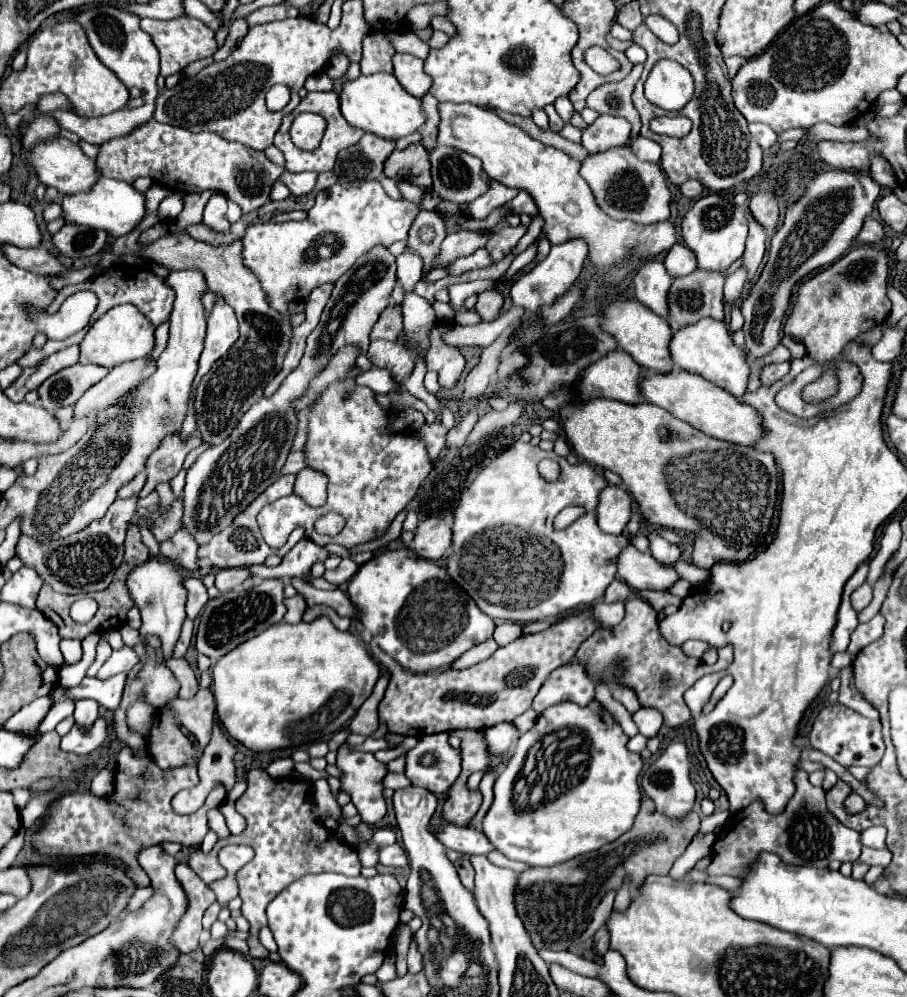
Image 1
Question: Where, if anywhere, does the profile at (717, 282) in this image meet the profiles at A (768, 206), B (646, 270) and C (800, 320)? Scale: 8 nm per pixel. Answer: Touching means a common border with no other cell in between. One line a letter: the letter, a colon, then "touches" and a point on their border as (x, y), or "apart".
A: apart
B: touches (666, 298)
C: apart

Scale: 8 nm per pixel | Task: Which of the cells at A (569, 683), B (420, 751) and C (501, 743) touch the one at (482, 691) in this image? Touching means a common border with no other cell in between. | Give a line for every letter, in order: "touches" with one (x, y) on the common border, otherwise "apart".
A: touches (547, 678)
B: touches (435, 732)
C: touches (498, 724)

